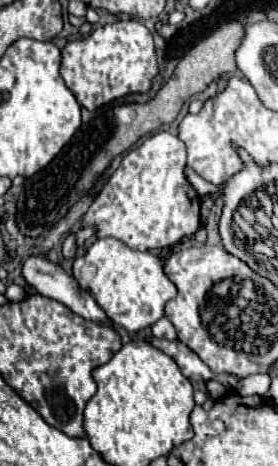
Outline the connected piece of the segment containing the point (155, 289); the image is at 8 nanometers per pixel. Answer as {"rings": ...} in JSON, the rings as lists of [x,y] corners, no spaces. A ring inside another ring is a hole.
{"rings":[[[113,237],[97,239],[85,255],[77,257],[73,261],[73,277],[83,289],[91,291],[93,299],[113,323],[131,333],[157,323],[165,313],[165,303],[177,295],[177,287],[163,273],[159,257],[149,251],[135,251]],[[83,267],[87,267],[85,273]]]}

